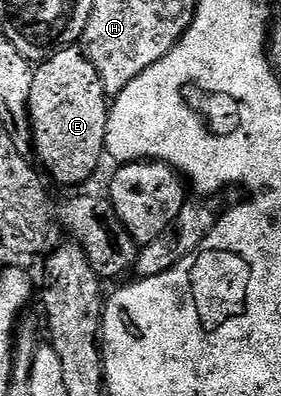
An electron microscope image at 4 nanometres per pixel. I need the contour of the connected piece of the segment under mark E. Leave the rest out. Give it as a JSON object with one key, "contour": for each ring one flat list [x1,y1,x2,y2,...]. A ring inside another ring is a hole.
{"contour":[[77,45,64,46,61,50,55,50,49,58,37,63,34,79,32,80,32,92,30,93,30,137,32,139,32,150,42,161,41,169,47,175,51,174,62,186,78,186,81,182,86,182,98,170,102,158,106,154,106,129,108,128,108,116,110,115,110,106,104,92,104,84,100,84,100,76,96,76,96,68,92,68,92,60,86,58,85,53]]}

